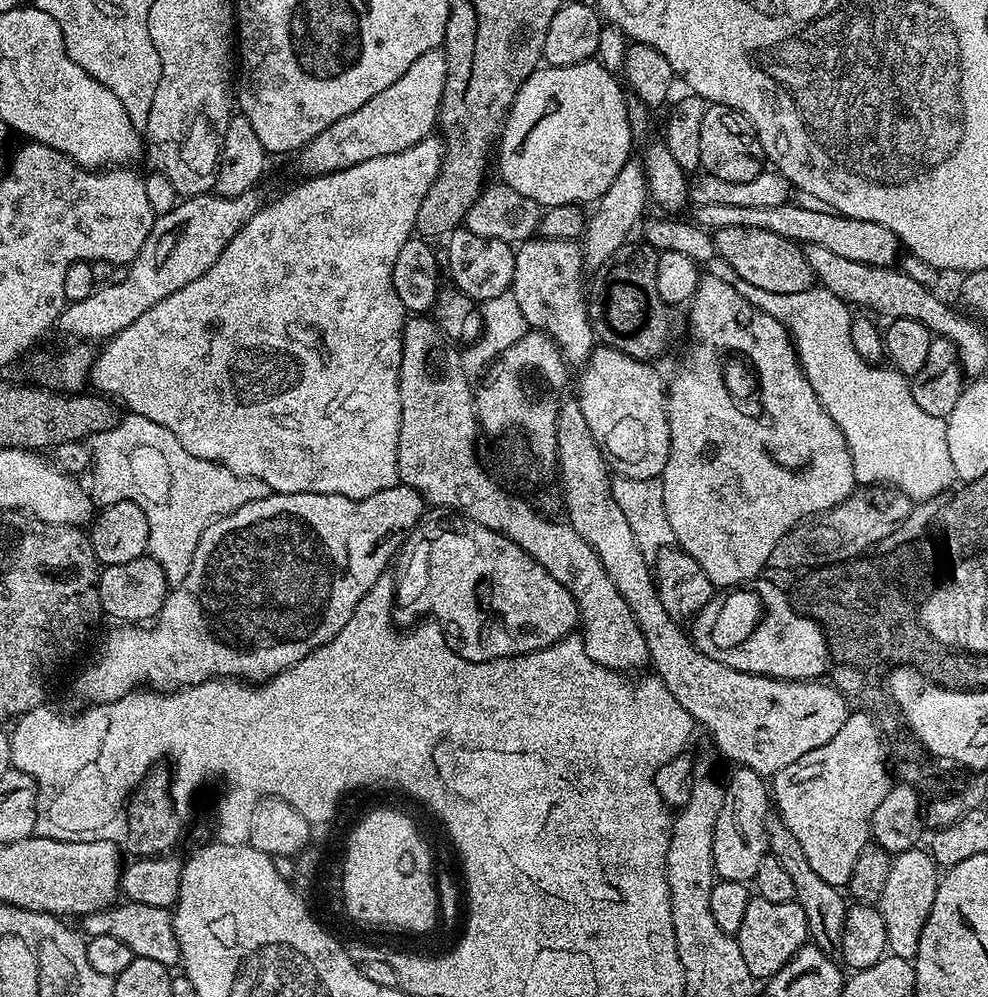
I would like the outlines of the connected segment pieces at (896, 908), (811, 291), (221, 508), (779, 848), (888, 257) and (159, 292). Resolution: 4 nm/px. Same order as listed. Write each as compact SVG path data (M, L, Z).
M917 846L897 852L892 856L890 875L886 878L886 887L878 901L882 918L886 922L883 943L893 956L915 961L918 954L918 942L922 938L922 928L926 926L926 918L930 918L930 906L934 906L934 894L938 894L941 869L932 859L931 851Z
M718 255L706 265L706 268L712 276L722 278L722 282L732 284L734 290L742 294L745 302L770 314L778 323L784 325L790 342L796 348L796 357L800 359L800 369L806 374L810 386L814 386L814 394L818 394L818 402L822 402L826 414L834 418L838 430L842 430L846 438L857 485L891 486L905 492L913 502L932 500L935 496L944 496L947 493L947 488L957 477L946 442L945 421L941 417L922 410L922 406L914 402L909 377L902 375L897 368L868 363L863 360L857 350L854 350L851 338L854 312L849 305L842 302L842 298L838 298L838 294L830 294L830 290L819 286L807 288L798 294L770 294L770 290L750 286L746 278L738 278L738 274L734 274L734 266L730 266L730 262L726 262Z
M135 414L125 415L109 432L95 432L90 437L90 447L94 461L90 469L93 505L103 506L129 500L142 506L142 514L146 514L146 522L150 526L147 555L160 563L172 586L186 578L192 565L192 555L198 546L198 538L206 526L210 526L219 516L238 510L238 506L268 495L270 491L266 482L258 478L239 476L226 466L215 464L213 460L194 458L194 454L190 454L190 450L186 450L186 446L182 446L182 442L178 442L170 430L166 430L166 426L158 426L158 422L150 422L150 418Z
M769 811L765 818L765 834L768 836L770 855L778 858L778 863L790 873L790 879L794 881L795 901L802 906L802 910L806 914L811 943L815 944L816 948L822 950L826 955L833 958L839 957L844 922L848 917L849 910L849 905L844 904L844 900L846 901L845 893L839 888L830 886L830 882L818 878L818 873L810 866L806 854L802 854L802 845L798 843L798 838L794 838L794 834L790 834L790 826L786 826L786 822L779 812Z
M789 202L782 206L714 206L701 204L695 209L695 223L702 228L715 230L742 226L743 228L757 228L770 230L770 234L778 234L787 240L794 240L797 244L813 244L839 254L841 258L850 258L854 262L866 262L870 266L893 267L897 263L902 245L896 235L886 226L878 226L878 222L862 222L854 218L846 218L831 210L819 212L806 210L799 202Z
M253 190L237 196L189 196L181 199L177 208L161 211L146 242L142 242L142 250L138 250L132 263L127 265L125 272L128 273L121 280L119 277L110 284L99 285L90 298L71 301L60 315L58 328L73 336L71 339L76 342L107 342L126 330L126 326L142 318L150 306L170 298L170 294L182 290L182 286L190 286L194 278L202 278L202 274L218 262L230 238L262 207L258 193Z

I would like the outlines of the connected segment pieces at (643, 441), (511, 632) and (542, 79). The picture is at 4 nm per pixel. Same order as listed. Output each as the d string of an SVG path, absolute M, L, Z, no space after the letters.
M596 346L581 371L578 399L582 415L616 476L655 480L670 454L666 380L652 367L613 348Z
M431 514L425 515L423 519L421 519L420 523L416 525L416 529L409 534L408 539L404 541L404 547L398 556L398 564L400 560L400 576L398 575L398 579L396 580L396 603L392 609L392 619L396 621L397 625L400 626L412 626L417 623L421 618L431 617L435 623L441 625L444 629L444 635L448 637L448 644L453 648L454 651L457 652L462 658L466 658L470 662L486 662L487 660L501 660L502 658L506 658L507 656L521 656L522 654L526 654L527 652L537 652L538 650L542 650L543 648L550 648L554 642L558 642L559 640L565 640L566 637L573 635L577 631L578 625L580 623L580 611L578 610L578 606L574 602L574 598L570 594L570 590L566 590L566 586L562 586L562 582L554 582L554 578L550 578L550 574L546 574L546 570L544 567L537 562L534 558L530 558L530 554L526 554L526 550L522 550L519 548L517 544L514 542L510 542L506 537L501 534L501 532L495 532L494 530L490 530L486 526L482 526L478 522L474 522L469 516L465 516L463 514L436 514L440 516L431 516Z
M595 59L574 66L562 66L561 68L541 66L532 72L530 78L526 78L526 82L522 82L522 86L512 103L512 109L504 117L504 127L498 137L498 156L500 152L499 179L502 183L518 190L518 194L526 194L526 198L534 198L534 202L538 202L545 209L554 206L566 206L567 204L588 206L599 200L602 194L606 194L606 190L610 190L610 182L614 182L614 178L618 178L618 170L622 170L622 166L633 155L632 143L634 143L634 137L631 122L626 112L625 89L622 84L620 88L619 83L621 84L621 81Z

